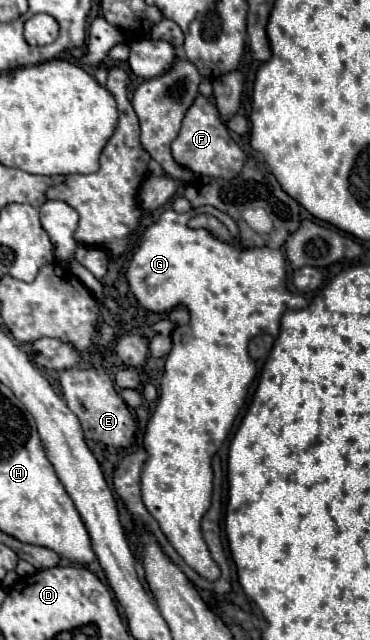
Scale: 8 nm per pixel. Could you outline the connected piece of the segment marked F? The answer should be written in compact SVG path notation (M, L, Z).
M199 94L195 98L195 102L191 104L191 108L187 110L179 136L171 144L171 152L179 166L183 166L195 174L213 176L213 178L233 178L235 174L239 174L239 170L243 168L243 162L247 160L245 152L229 136L227 126L219 118L217 106L203 94Z

